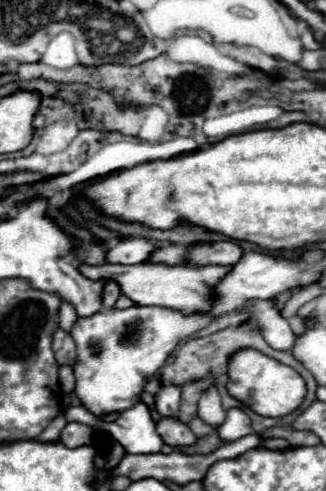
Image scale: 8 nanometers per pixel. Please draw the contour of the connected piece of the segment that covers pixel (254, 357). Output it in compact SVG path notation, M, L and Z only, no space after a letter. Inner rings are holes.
M240 350L232 356L228 366L228 392L250 406L260 416L286 416L294 412L304 396L306 396L306 382L304 378L290 366L258 352L258 350Z

